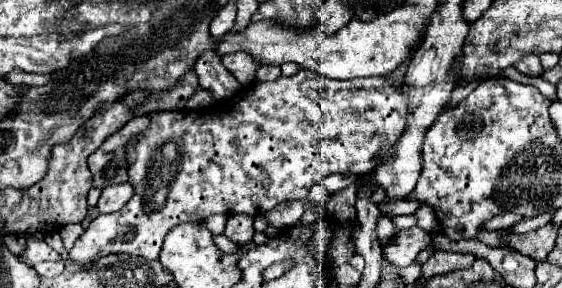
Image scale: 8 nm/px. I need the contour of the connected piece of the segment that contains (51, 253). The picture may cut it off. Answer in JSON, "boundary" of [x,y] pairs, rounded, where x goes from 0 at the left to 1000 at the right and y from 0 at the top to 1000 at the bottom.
{"boundary":[[[50,830],[39,906],[50,920],[64,920],[68,906],[110,906],[110,885],[103,872],[96,872],[93,858],[85,858],[82,837]]]}

